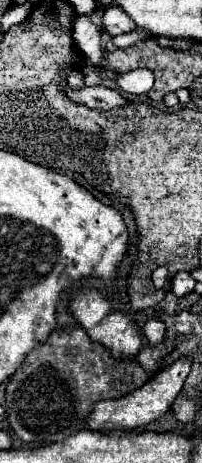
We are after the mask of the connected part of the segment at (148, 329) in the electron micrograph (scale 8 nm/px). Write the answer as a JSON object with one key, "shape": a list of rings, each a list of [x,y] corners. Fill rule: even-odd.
{"shape":[[[149,319],[149,321],[145,323],[143,331],[145,331],[147,343],[149,343],[151,347],[157,347],[157,343],[161,343],[161,339],[163,339],[163,335],[165,335],[165,325],[163,325],[163,321],[159,321],[159,319]]]}

